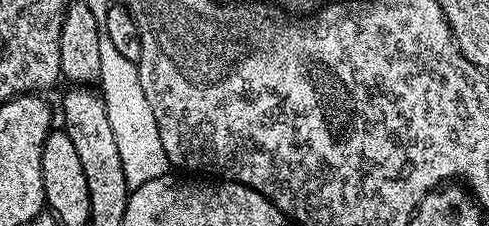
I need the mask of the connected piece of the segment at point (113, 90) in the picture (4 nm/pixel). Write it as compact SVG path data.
M102 36L99 40L99 57L103 63L99 93L105 99L107 120L111 120L111 132L115 132L115 144L119 144L126 182L131 188L141 186L147 180L162 178L170 173L167 152L163 152L163 140L159 140L159 128L155 124L155 112L147 104L147 92L139 80L137 63L127 60L111 44L111 40Z

